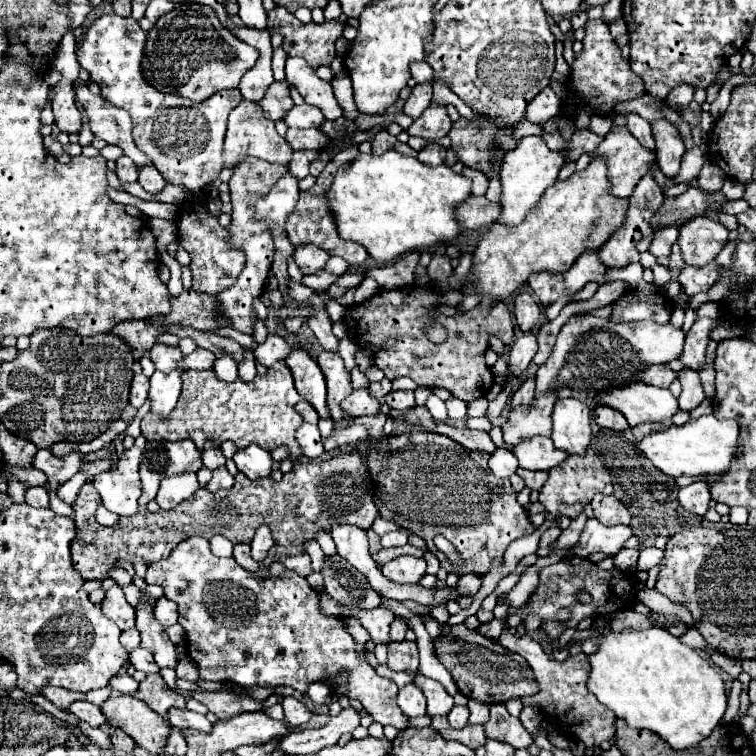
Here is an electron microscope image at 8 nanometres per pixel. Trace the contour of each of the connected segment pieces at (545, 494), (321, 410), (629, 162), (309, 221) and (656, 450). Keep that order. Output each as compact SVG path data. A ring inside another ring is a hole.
M588 450L584 456L568 456L562 464L550 470L546 484L540 488L540 504L546 506L546 512L554 518L578 516L584 506L592 500L594 494L612 494L612 476L610 470L602 464L602 460Z
M294 346L290 358L286 358L286 364L294 374L298 394L316 408L320 418L330 418L326 406L326 382L316 360L312 360L302 346Z
M612 128L590 158L602 158L606 162L612 184L610 192L618 198L630 198L638 180L656 160L654 152L644 150L626 128Z
M348 146L344 150L340 150L334 160L330 160L326 164L326 168L322 170L322 174L318 176L314 188L306 190L306 192L300 192L300 200L294 208L294 212L288 216L286 220L286 234L288 234L288 240L294 244L294 246L300 246L300 244L314 244L322 250L326 250L330 256L340 256L348 262L348 266L360 266L364 264L364 260L368 258L368 252L366 248L360 248L356 242L346 242L346 240L340 240L338 232L336 232L336 226L334 226L334 218L332 218L332 212L328 212L328 202L326 202L326 190L328 186L332 184L338 168L346 166L350 160L354 160L354 156L358 156L358 146Z
M712 414L708 416L700 416L696 420L688 420L684 426L670 426L668 430L662 432L652 432L648 436L644 436L636 446L640 448L640 452L666 476L678 478L682 474L686 476L704 476L704 474L722 474L728 470L730 462L736 458L736 440L738 440L738 422L736 420L716 420Z

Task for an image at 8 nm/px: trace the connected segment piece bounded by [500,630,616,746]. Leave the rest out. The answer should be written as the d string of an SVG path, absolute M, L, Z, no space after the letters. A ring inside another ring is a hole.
M504 630L500 634L500 638L510 638L508 640L508 650L526 658L526 662L532 666L536 682L540 686L540 692L536 696L524 698L522 704L536 706L544 714L554 716L558 720L558 724L562 728L566 728L566 732L570 736L582 740L586 746L598 746L600 742L610 740L614 736L614 732L616 732L614 714L604 704L600 704L586 688L586 680L588 680L588 672L590 672L586 654L568 656L564 662L556 662L542 650L542 646L536 640L532 640L526 634L518 636L518 634L512 634L512 632Z

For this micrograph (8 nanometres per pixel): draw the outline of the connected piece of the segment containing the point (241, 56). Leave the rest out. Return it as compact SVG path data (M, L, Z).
M186 2L184 6L160 16L148 32L142 74L154 88L202 104L214 92L236 88L242 76L256 64L258 56L256 48L238 40L220 24L210 6Z

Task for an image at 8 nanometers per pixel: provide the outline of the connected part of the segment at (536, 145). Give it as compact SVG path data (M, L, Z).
M540 136L520 138L516 148L506 152L504 162L502 162L502 170L500 170L500 182L502 182L500 206L502 206L502 212L500 212L496 222L506 224L506 226L520 224L526 218L526 214L532 210L532 206L536 206L536 202L542 198L544 190L556 182L562 166L564 166L564 154L552 152Z

